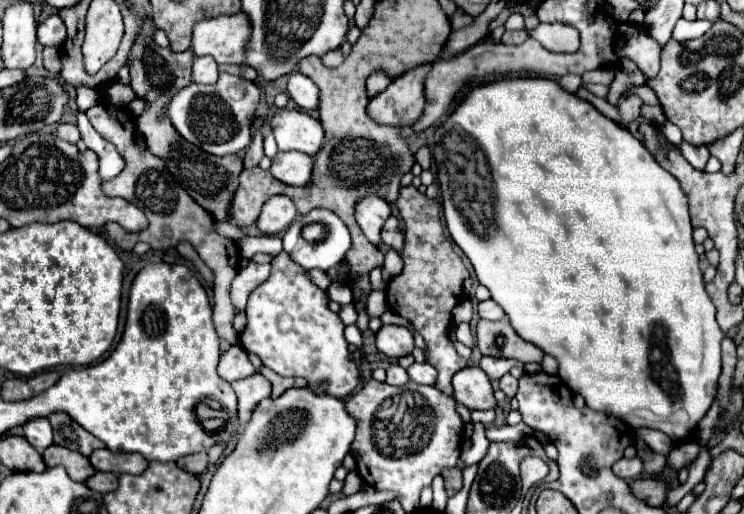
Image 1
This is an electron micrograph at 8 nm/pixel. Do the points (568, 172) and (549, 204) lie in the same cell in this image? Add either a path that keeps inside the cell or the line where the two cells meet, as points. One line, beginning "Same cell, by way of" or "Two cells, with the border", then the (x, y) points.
Same cell, by way of (558, 187)

